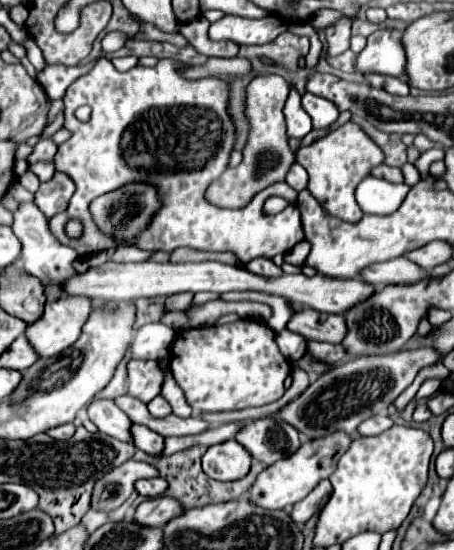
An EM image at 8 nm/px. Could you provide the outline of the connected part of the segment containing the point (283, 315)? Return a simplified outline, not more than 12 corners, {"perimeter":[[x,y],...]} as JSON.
{"perimeter":[[229,291],[223,301],[261,301],[273,307],[267,321],[275,333],[285,329],[293,309],[283,297],[261,291]]}

